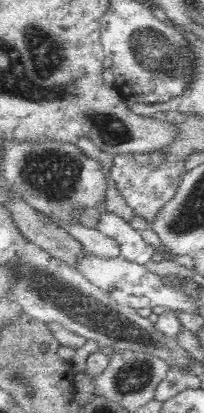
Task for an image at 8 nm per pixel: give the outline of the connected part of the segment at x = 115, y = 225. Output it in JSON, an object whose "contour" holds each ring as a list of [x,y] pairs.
{"contour":[[[101,199],[96,206],[101,214],[99,214],[99,222],[97,222],[96,230],[112,238],[116,244],[119,245],[120,257],[127,262],[136,262],[137,264],[147,264],[149,260],[152,260],[152,256],[157,252],[157,248],[153,244],[149,244],[143,236],[141,231],[135,230],[131,226],[130,222],[117,216],[115,212],[109,212],[105,206],[107,206],[106,199]]]}

